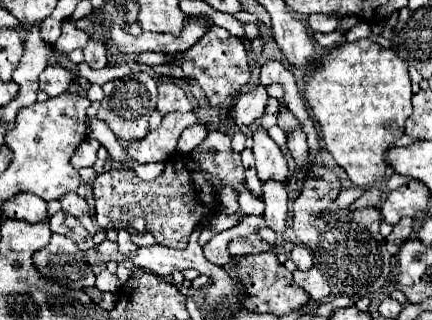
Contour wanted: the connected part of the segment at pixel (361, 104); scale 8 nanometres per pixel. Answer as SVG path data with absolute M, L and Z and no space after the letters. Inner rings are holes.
M369 38L357 42L345 42L339 48L331 50L321 66L305 78L305 98L313 110L313 116L323 132L325 148L331 152L335 162L347 172L351 182L359 188L369 188L381 182L387 174L385 154L389 146L403 136L405 120L411 114L411 80L407 72L407 64L389 48L383 48Z

